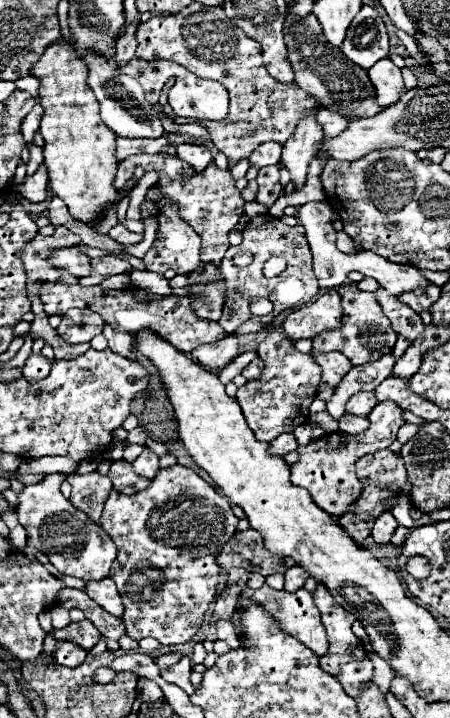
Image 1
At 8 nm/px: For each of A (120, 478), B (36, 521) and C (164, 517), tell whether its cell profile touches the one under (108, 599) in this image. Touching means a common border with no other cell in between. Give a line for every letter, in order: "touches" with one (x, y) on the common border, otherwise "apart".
A: apart
B: touches (97, 579)
C: touches (119, 594)

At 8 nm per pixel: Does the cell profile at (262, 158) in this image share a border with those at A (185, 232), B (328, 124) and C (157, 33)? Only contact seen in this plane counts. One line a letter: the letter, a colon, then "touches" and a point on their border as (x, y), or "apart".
A: apart
B: apart
C: touches (263, 143)

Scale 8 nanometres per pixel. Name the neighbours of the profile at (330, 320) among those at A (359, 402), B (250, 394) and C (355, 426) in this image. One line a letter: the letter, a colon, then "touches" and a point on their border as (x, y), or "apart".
A: apart
B: touches (286, 335)
C: apart

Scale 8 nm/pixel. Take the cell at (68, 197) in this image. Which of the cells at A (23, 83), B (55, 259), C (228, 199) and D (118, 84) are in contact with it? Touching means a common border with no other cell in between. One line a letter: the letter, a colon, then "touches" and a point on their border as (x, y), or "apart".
A: touches (39, 84)
B: apart
C: touches (114, 177)
D: touches (95, 96)

